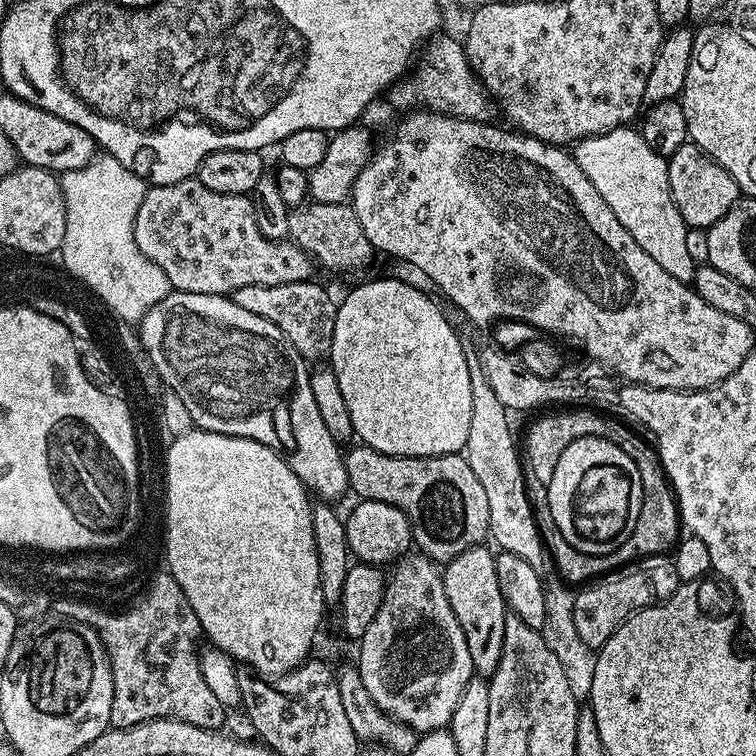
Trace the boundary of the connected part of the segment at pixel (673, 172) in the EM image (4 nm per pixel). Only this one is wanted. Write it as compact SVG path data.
M691 142L678 146L672 156L667 157L670 174L670 194L678 214L682 214L684 223L689 228L711 228L718 218L722 218L741 199L742 193L738 182L718 162L711 160L697 144Z

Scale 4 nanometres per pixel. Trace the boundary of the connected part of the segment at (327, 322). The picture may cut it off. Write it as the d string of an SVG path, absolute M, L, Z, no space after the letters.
M303 280L301 284L283 284L282 286L242 286L232 293L231 300L242 310L250 310L250 314L258 314L258 318L266 318L266 322L274 322L282 334L298 350L305 361L320 362L332 350L334 334L334 318L337 305L332 304L328 292L322 285L312 280Z

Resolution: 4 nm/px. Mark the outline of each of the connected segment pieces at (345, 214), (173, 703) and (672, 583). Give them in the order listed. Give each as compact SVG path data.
M309 203L291 209L287 218L289 241L298 245L305 253L332 270L360 270L368 267L376 251L358 216L349 203Z
M161 570L152 580L148 593L137 602L133 608L125 612L107 612L96 604L87 604L84 600L56 600L52 604L51 615L56 618L64 617L70 620L83 620L98 634L104 648L108 651L108 661L112 671L114 698L110 718L111 727L129 728L141 724L144 720L181 720L190 722L190 726L203 728L225 727L226 709L218 698L214 698L210 686L206 686L206 678L202 678L200 669L200 652L196 648L196 639L201 639L198 614L194 614L194 606L182 594L182 586L172 577L172 573Z
M671 555L642 556L639 560L599 577L575 593L573 618L578 635L586 646L599 650L604 643L635 612L661 604L677 592L682 581L678 578L675 559Z

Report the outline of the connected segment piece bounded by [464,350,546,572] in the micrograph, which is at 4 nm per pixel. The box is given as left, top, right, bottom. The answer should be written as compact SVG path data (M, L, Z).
M470 350L466 352L466 356L467 370L470 373L471 416L464 457L486 493L487 506L490 508L489 535L491 539L494 538L501 551L516 554L529 562L536 571L543 571L544 564L546 566L546 549L533 518L533 509L529 505L524 468L519 449L514 448L507 418L508 410L495 397L494 390L487 382L479 353Z

